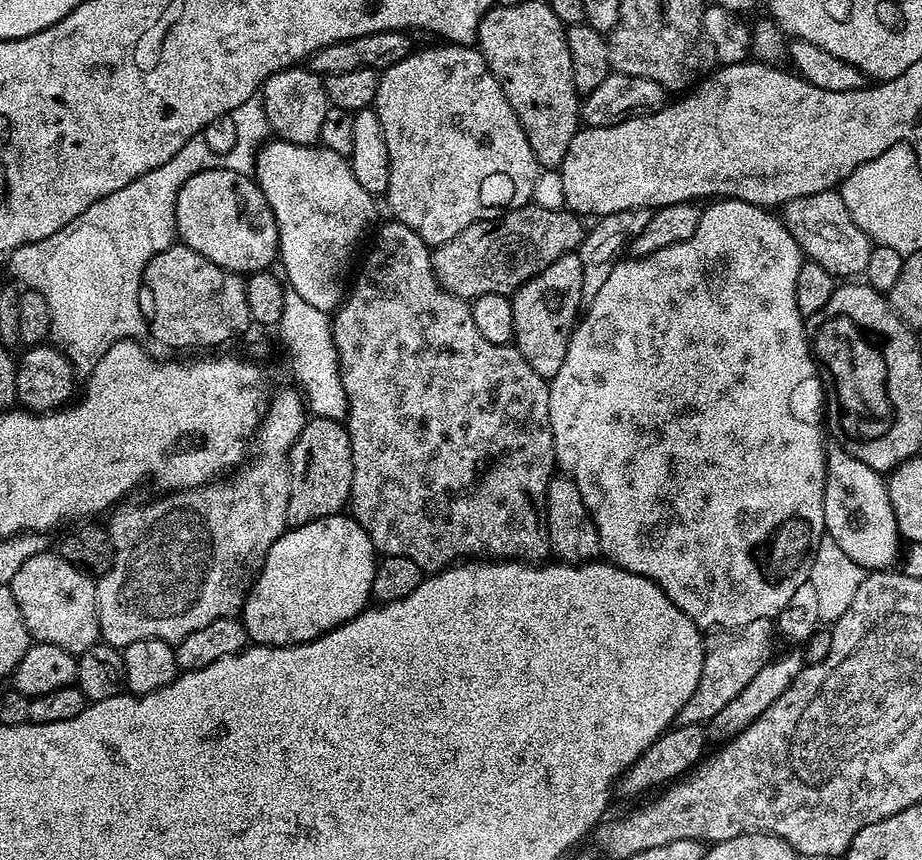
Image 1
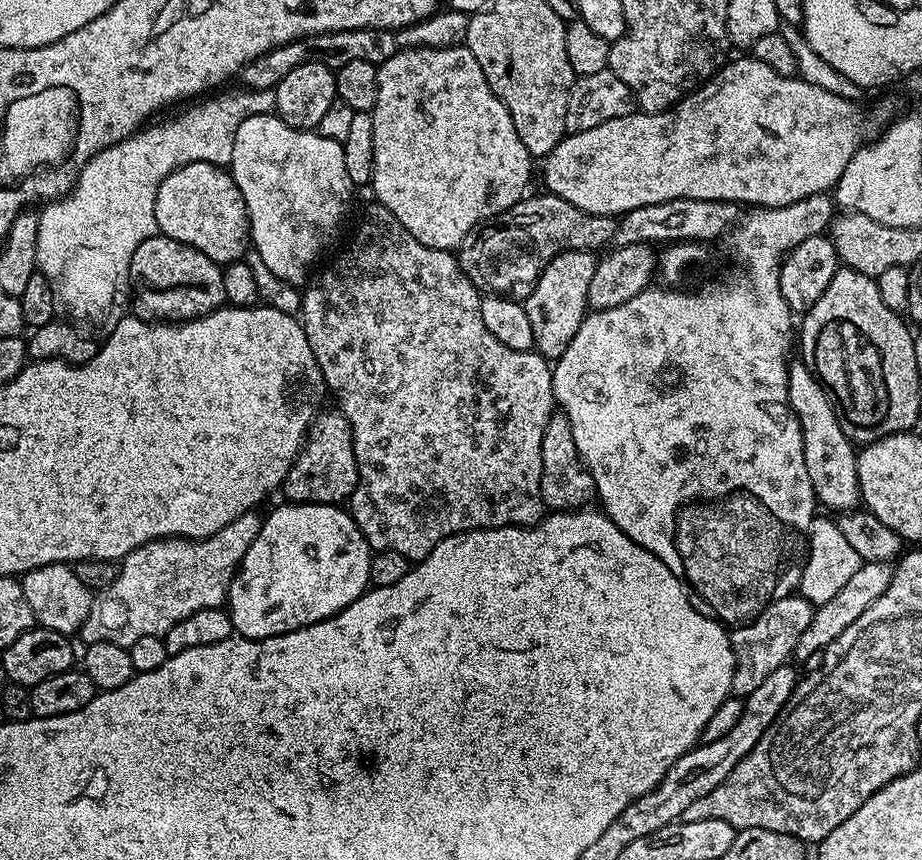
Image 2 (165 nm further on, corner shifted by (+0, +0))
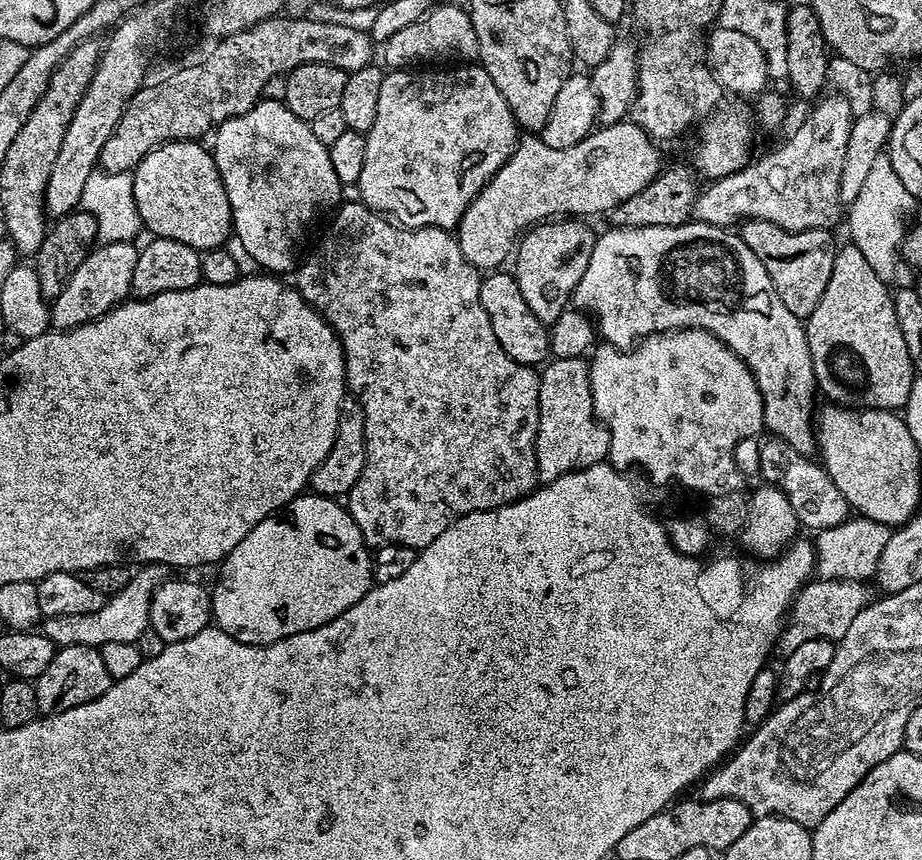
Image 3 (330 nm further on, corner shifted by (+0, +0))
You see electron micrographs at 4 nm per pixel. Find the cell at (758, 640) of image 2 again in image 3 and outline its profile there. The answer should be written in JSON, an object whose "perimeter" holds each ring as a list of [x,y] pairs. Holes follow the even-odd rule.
{"perimeter":[[[813,578],[797,593],[792,607],[786,617],[786,627],[780,633],[778,648],[781,653],[787,654],[798,650],[802,642],[811,640],[831,640],[838,642],[850,630],[850,622],[858,618],[863,608],[868,607],[867,583],[859,580],[821,580]]]}

